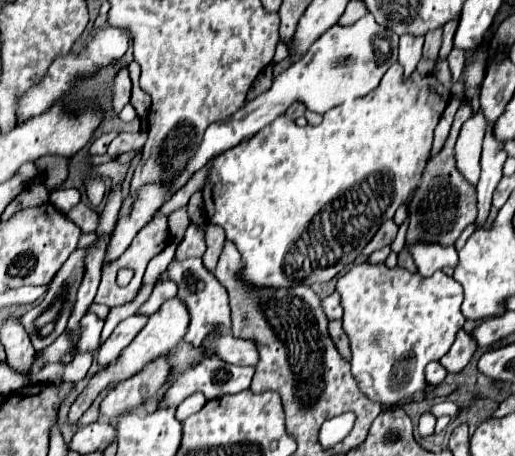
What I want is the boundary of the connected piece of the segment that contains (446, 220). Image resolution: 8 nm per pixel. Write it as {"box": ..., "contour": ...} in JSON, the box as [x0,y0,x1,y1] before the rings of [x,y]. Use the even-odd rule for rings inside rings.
{"box":[406,60,476,247],"contour":[[[447,60],[438,61],[435,65],[434,74],[437,79],[447,87],[450,86],[453,95],[462,97],[462,107],[456,113],[456,119],[452,123],[450,135],[444,143],[444,147],[430,159],[430,163],[426,165],[420,185],[414,189],[412,199],[408,203],[408,233],[406,233],[406,243],[414,245],[414,243],[440,243],[444,247],[454,245],[456,239],[460,237],[460,233],[474,223],[476,219],[476,205],[470,199],[476,199],[476,187],[472,183],[466,183],[462,179],[462,173],[456,167],[454,161],[454,143],[456,137],[462,129],[462,125],[468,121],[470,113],[470,105],[464,99],[464,85],[462,83],[453,83]]]}

